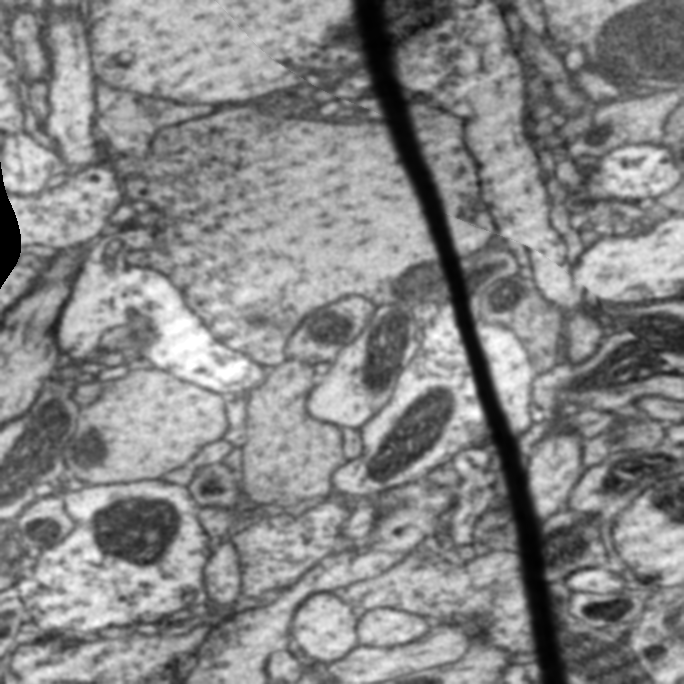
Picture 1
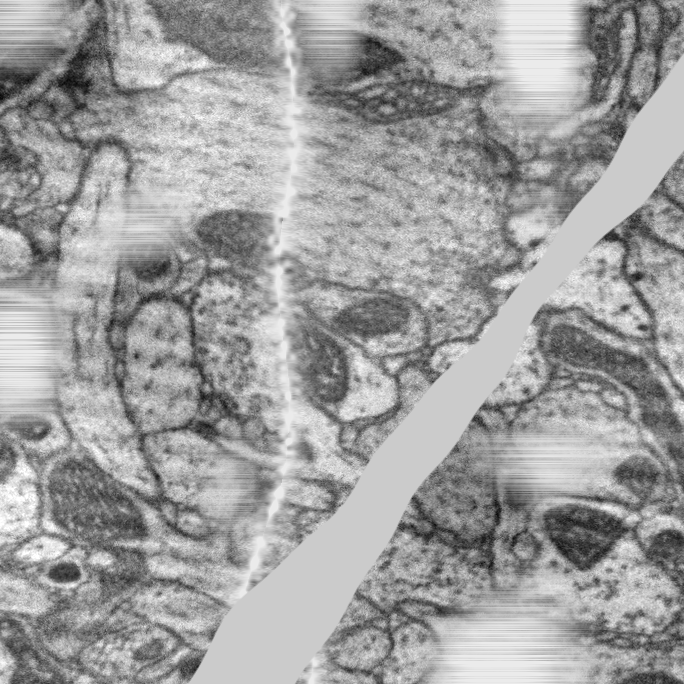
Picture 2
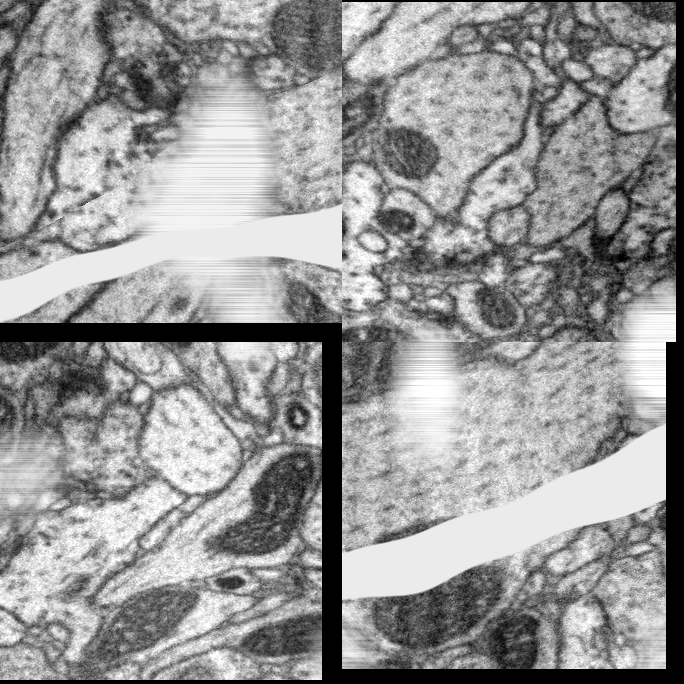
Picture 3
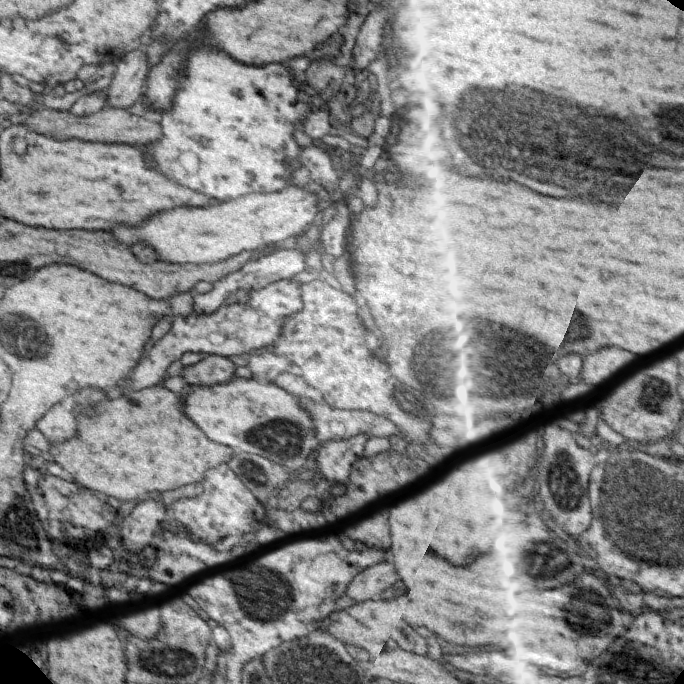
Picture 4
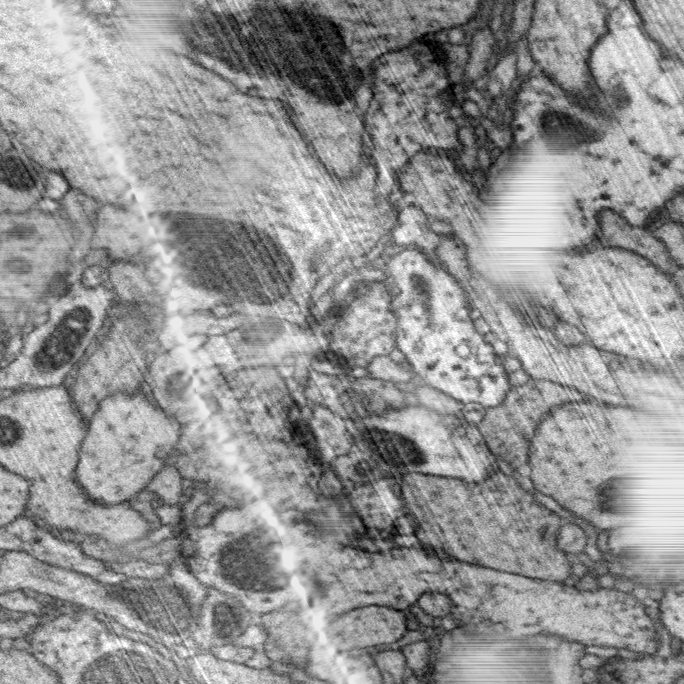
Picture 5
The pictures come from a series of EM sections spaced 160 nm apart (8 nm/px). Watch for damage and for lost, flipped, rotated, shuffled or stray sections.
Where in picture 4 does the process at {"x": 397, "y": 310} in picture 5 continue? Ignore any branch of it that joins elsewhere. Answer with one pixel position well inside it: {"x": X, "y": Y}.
{"x": 255, "y": 325}

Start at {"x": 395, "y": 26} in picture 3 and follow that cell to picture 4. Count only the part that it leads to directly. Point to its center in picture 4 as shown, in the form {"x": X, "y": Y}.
{"x": 198, "y": 236}

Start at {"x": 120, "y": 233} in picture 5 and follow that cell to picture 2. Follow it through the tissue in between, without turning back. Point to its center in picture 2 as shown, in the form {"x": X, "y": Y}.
{"x": 61, "y": 162}

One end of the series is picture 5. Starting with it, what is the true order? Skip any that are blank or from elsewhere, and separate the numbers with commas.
5, 4, 3, 2, 1

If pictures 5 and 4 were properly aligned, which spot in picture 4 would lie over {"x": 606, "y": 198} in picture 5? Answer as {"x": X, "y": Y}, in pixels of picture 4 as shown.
{"x": 203, "y": 104}

